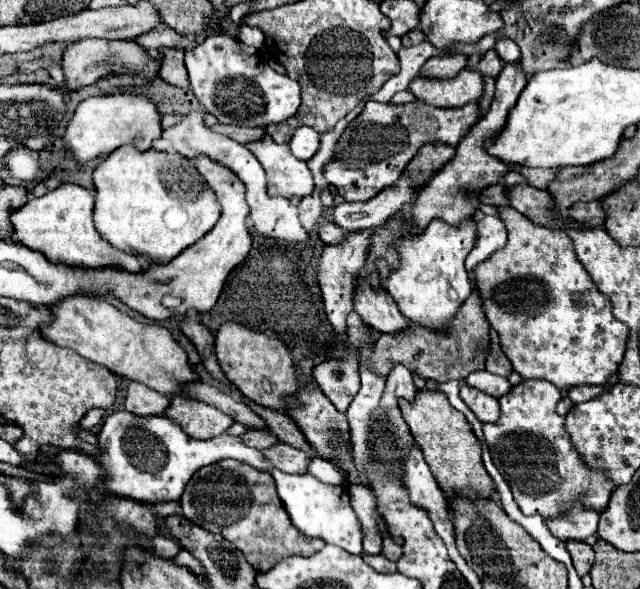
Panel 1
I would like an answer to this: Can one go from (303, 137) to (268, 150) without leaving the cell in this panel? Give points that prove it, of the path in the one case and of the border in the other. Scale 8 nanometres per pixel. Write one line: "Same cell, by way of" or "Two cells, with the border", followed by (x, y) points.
Two cells, with the border (289, 143), (292, 154), (296, 156), (298, 160), (306, 161)

